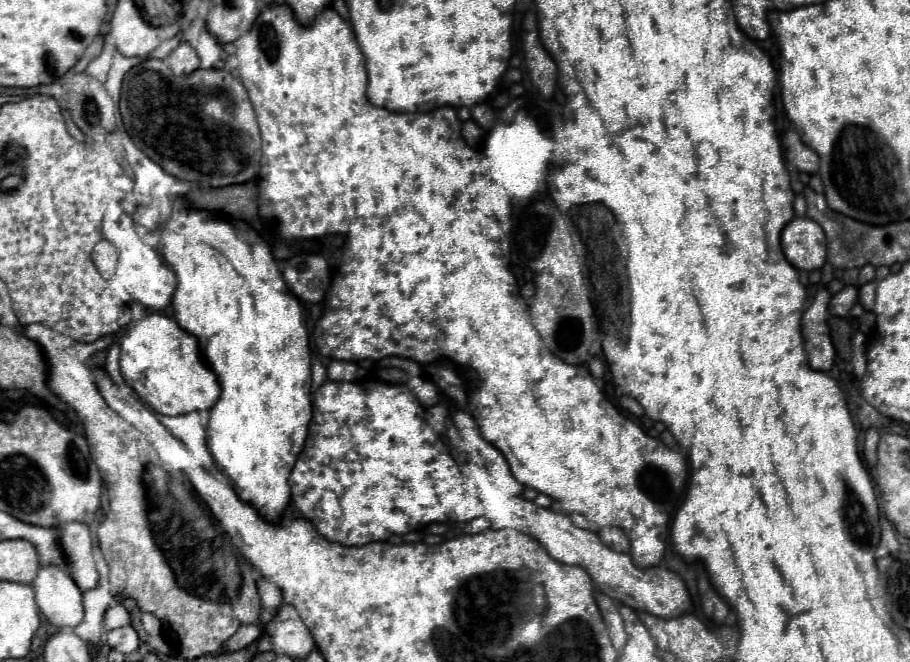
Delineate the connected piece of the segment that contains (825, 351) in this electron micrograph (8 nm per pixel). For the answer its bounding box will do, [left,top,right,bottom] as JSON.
[802,290,836,372]

